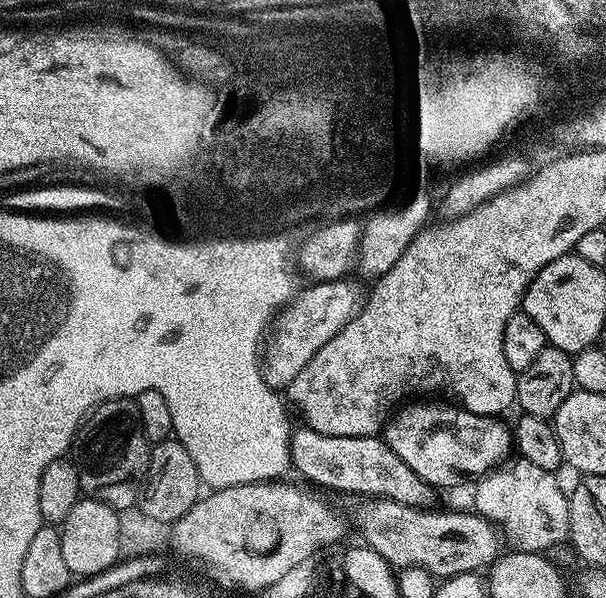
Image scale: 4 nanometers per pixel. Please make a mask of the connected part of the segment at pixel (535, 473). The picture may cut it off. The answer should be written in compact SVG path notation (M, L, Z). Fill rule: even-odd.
M509 458L476 481L472 507L510 536L520 551L546 553L547 548L564 545L569 539L569 497L557 478L532 462Z

